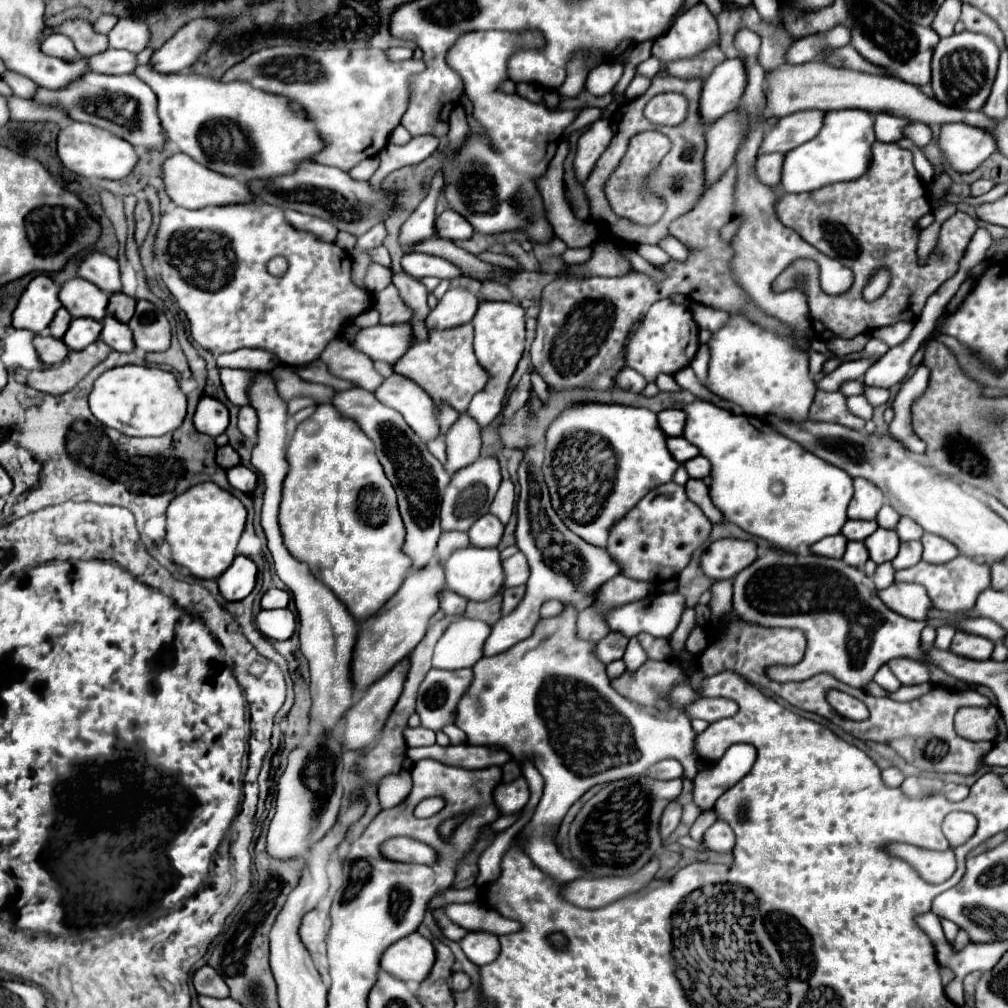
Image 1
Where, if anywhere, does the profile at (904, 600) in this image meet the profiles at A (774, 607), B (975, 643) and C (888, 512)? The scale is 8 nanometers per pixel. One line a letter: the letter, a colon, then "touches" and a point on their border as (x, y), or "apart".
A: touches (897, 612)
B: apart
C: apart

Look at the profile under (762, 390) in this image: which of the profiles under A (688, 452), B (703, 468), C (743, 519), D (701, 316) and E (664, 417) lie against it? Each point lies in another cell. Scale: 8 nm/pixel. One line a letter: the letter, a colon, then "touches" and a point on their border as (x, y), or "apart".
A: apart
B: apart
C: touches (751, 415)
D: touches (723, 326)
E: apart

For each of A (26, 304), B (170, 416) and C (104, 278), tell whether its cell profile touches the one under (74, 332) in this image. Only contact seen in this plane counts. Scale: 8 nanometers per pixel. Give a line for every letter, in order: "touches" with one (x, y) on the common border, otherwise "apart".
A: apart
B: apart
C: apart

